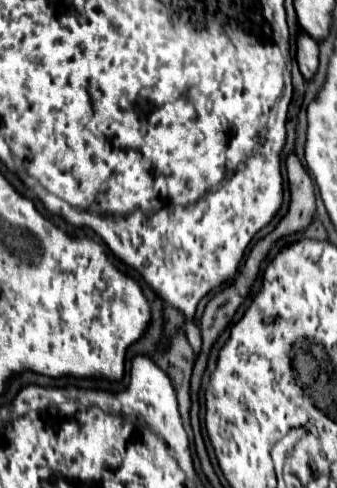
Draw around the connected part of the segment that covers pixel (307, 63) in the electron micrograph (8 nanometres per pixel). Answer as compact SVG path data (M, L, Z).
M301 34L297 40L297 62L305 80L313 80L319 68L319 46L307 34Z

